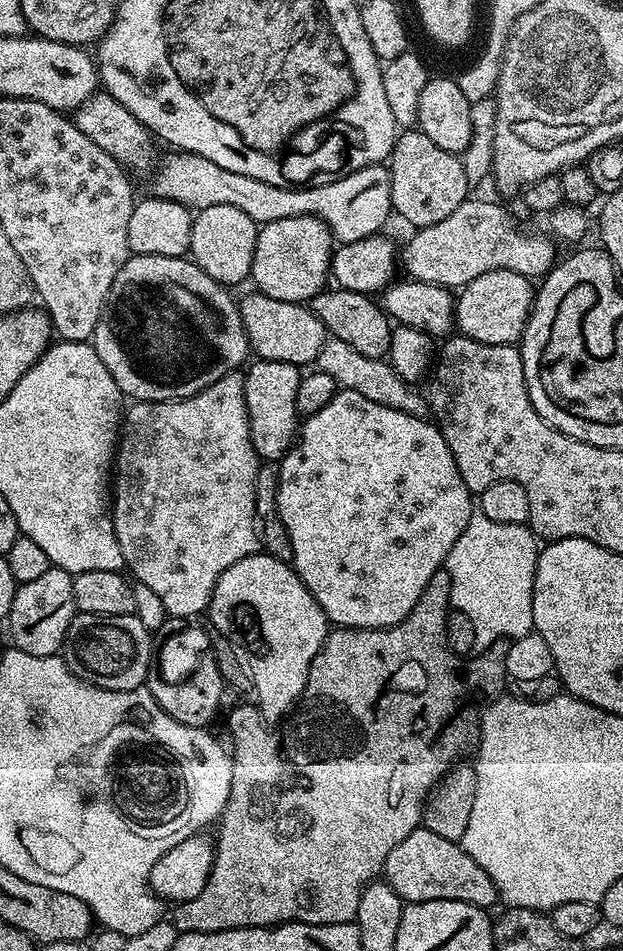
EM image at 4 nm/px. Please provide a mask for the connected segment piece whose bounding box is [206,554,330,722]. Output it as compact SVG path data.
M267 554L247 556L234 562L234 566L230 566L230 570L226 570L218 578L206 615L221 635L252 655L252 661L248 660L246 667L252 677L252 692L261 717L265 721L276 722L287 716L304 692L310 662L314 662L330 631L328 616L322 606L318 606L314 594L306 590L296 569L291 563Z

